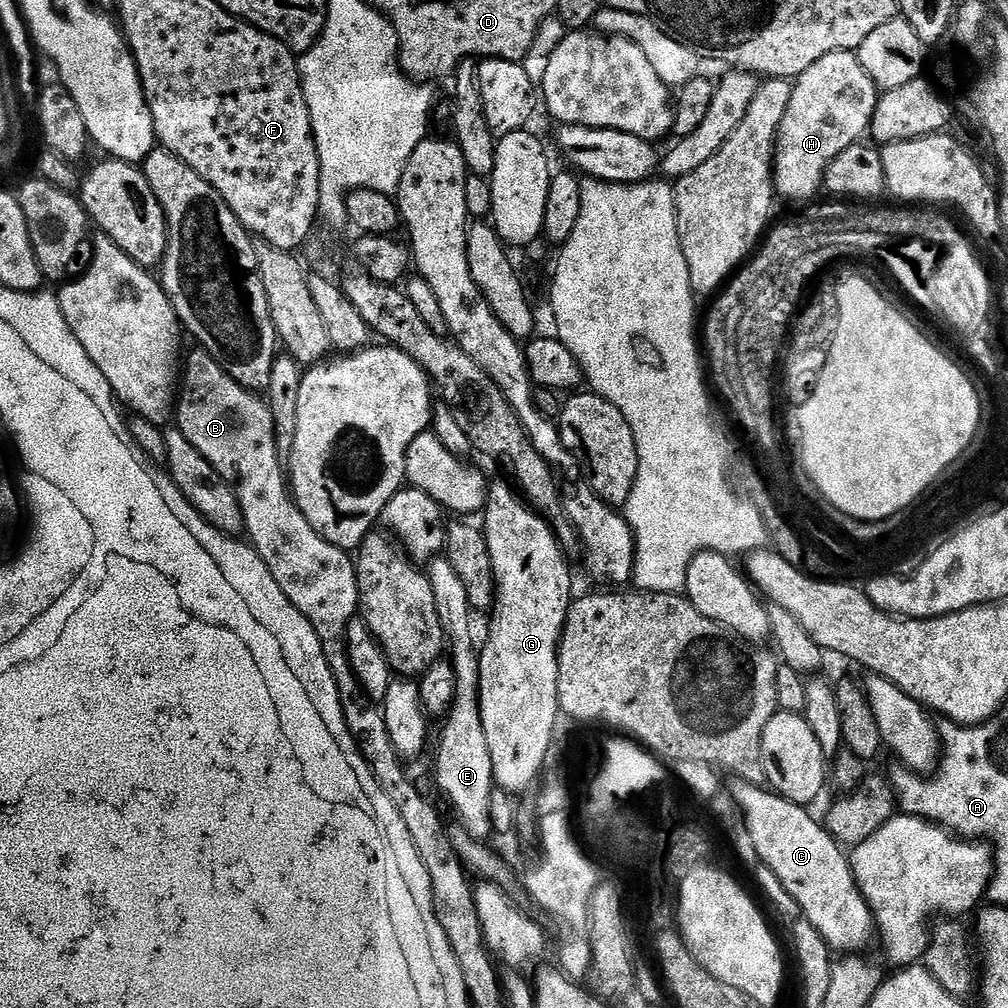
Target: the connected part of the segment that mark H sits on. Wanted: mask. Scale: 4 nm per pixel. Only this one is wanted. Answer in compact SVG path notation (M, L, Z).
M850 52L826 54L826 58L818 58L818 62L814 62L814 66L810 66L810 70L806 70L801 76L795 77L790 94L790 106L787 108L786 114L782 114L782 122L778 126L778 134L776 135L776 151L772 158L772 179L775 195L777 197L785 196L788 200L814 199L816 191L819 193L824 187L824 175L830 166L830 162L834 162L834 158L838 158L838 154L842 154L842 150L846 150L852 144L861 143L865 139L866 133L872 126L872 115L876 109L877 99L878 90L874 86L874 82L868 77L866 70L862 70L856 55Z

